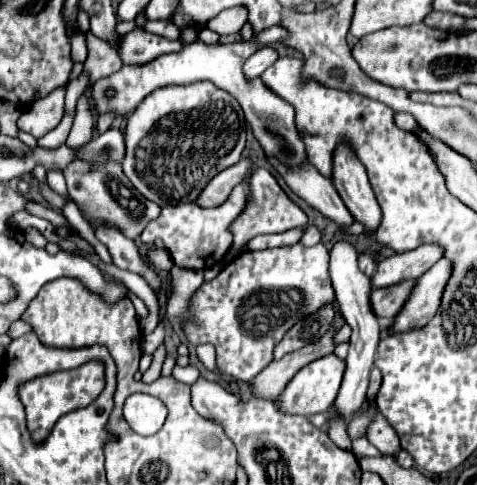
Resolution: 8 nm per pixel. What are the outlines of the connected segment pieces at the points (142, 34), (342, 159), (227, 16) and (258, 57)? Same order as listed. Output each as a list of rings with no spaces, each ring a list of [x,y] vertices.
[[[136,28],[124,34],[120,40],[120,58],[124,64],[130,64],[130,66],[148,64],[158,56],[180,52],[180,50],[182,50],[180,40],[168,40],[164,36],[150,34],[142,28]]]
[[[340,146],[334,154],[332,182],[354,220],[364,226],[366,234],[374,234],[382,220],[382,210],[372,188],[368,186],[368,176],[362,162],[356,160],[348,146]]]
[[[228,8],[220,12],[216,18],[208,22],[208,28],[216,34],[238,34],[240,28],[246,24],[246,8]]]
[[[262,48],[262,50],[258,50],[258,52],[254,52],[248,60],[246,60],[246,64],[244,64],[244,76],[248,78],[248,80],[254,80],[254,78],[260,78],[262,76],[262,72],[268,68],[268,66],[272,66],[274,62],[278,60],[278,54],[276,54],[276,50],[274,48]]]

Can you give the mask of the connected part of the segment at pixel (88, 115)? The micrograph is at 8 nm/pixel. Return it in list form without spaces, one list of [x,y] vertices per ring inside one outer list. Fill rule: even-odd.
[[[82,94],[76,104],[76,118],[74,118],[66,144],[70,144],[70,148],[78,150],[78,148],[82,148],[82,144],[88,144],[92,138],[94,138],[94,118],[92,118],[92,110],[90,110],[90,98],[88,98],[88,94]]]

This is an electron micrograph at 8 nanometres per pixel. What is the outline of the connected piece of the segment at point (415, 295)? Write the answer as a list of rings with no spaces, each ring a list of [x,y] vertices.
[[[444,258],[438,260],[438,264],[434,264],[428,272],[424,272],[416,280],[402,310],[394,316],[394,322],[390,324],[388,332],[396,334],[396,332],[406,332],[426,326],[430,318],[436,314],[436,310],[440,308],[440,298],[450,278],[450,272],[452,272],[452,264]]]

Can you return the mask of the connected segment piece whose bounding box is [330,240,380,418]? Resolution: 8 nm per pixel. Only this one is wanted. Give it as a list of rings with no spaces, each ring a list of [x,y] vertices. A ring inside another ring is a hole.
[[[340,240],[338,244],[334,244],[332,252],[330,252],[330,276],[332,276],[332,286],[336,292],[336,300],[340,304],[340,312],[346,320],[346,324],[352,328],[352,336],[350,336],[350,348],[348,348],[348,358],[346,358],[346,370],[344,370],[344,378],[342,378],[342,386],[338,392],[338,398],[334,402],[332,412],[342,414],[344,418],[354,416],[364,400],[366,400],[366,388],[368,388],[368,376],[376,358],[376,346],[380,342],[380,324],[378,318],[374,316],[372,308],[370,308],[370,278],[364,276],[358,268],[358,254],[354,250],[354,246],[346,240]]]

